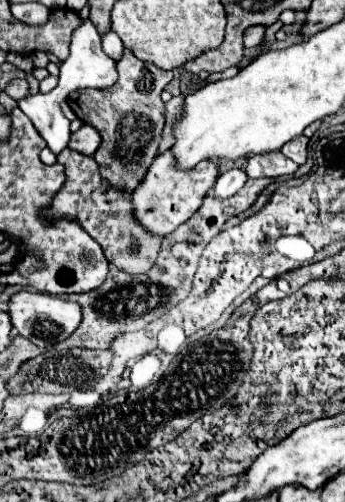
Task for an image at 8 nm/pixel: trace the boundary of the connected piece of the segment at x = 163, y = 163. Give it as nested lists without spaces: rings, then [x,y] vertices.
[[[163,152],[153,160],[149,172],[131,194],[133,218],[149,234],[167,236],[191,218],[191,214],[201,206],[207,190],[215,184],[217,176],[219,176],[219,170],[217,170],[217,164],[213,162],[201,162],[191,170],[175,170],[173,156],[169,152]]]

